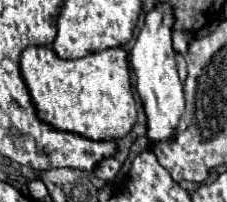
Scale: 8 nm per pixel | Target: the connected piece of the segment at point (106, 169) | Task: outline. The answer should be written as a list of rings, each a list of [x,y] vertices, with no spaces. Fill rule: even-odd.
[[[110,158],[110,160],[102,160],[102,164],[98,164],[94,174],[106,182],[112,182],[118,176],[120,168],[122,168],[122,164],[116,158]]]

